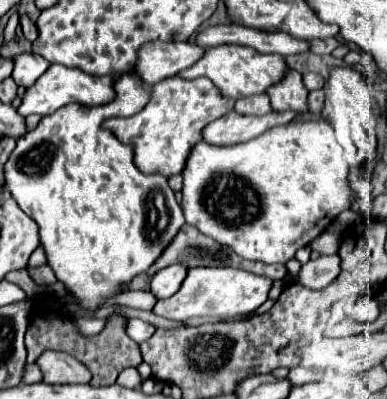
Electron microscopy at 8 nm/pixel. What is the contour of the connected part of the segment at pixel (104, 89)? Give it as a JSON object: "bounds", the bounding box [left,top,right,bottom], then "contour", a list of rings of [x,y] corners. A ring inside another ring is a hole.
{"bounds":[16,65,114,117],"contour":[[[50,65],[48,71],[32,85],[26,89],[22,103],[16,111],[22,113],[22,117],[38,113],[38,115],[50,115],[56,109],[68,105],[68,103],[80,103],[86,107],[94,107],[94,105],[104,105],[108,101],[114,99],[114,77],[94,77],[84,73],[82,69],[70,69],[64,65]]]}

